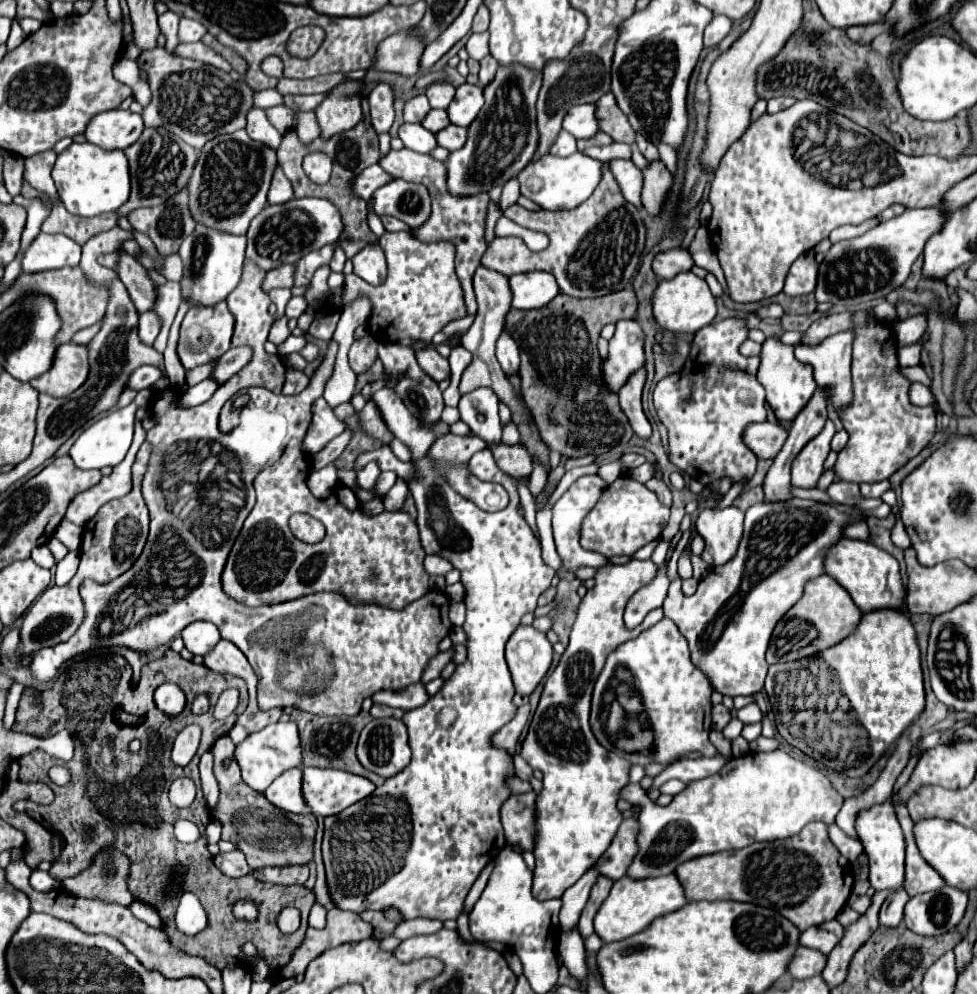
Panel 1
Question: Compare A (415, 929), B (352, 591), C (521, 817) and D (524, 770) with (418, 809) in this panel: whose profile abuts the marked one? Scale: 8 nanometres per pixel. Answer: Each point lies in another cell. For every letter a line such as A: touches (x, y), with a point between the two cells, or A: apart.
A: touches (424, 917)
B: touches (419, 537)
C: touches (501, 819)
D: touches (514, 766)

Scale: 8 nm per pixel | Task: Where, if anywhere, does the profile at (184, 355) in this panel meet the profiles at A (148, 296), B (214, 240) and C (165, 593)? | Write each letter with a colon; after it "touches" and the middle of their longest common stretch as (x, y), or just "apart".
A: apart
B: touches (210, 306)
C: touches (234, 321)

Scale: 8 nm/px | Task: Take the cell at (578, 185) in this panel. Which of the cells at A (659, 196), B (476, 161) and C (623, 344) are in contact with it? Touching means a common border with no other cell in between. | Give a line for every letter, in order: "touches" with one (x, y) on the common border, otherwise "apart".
A: apart
B: touches (524, 168)
C: apart

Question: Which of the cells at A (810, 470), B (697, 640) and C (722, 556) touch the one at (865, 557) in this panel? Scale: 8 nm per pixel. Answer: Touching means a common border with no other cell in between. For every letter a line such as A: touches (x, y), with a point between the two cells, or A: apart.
A: apart
B: touches (826, 552)
C: apart

